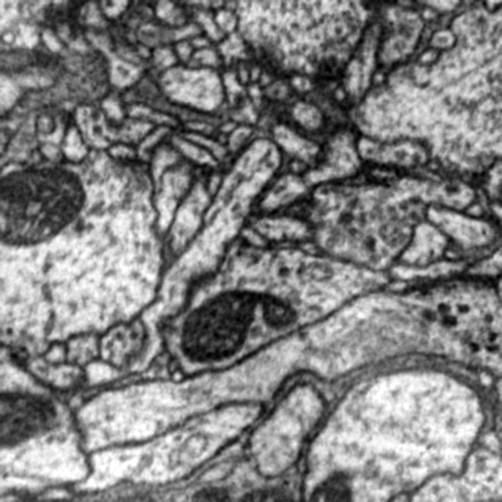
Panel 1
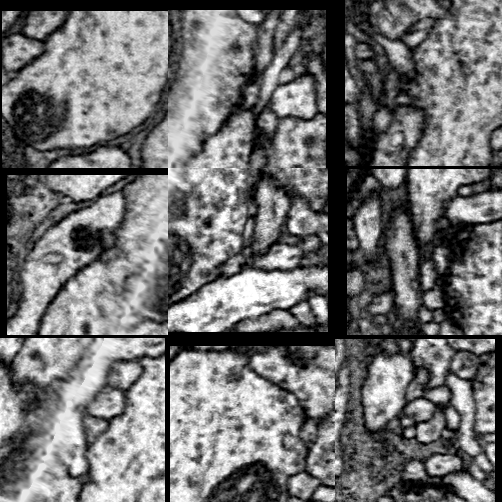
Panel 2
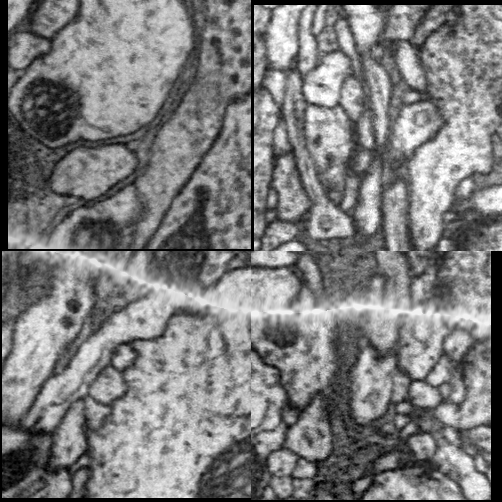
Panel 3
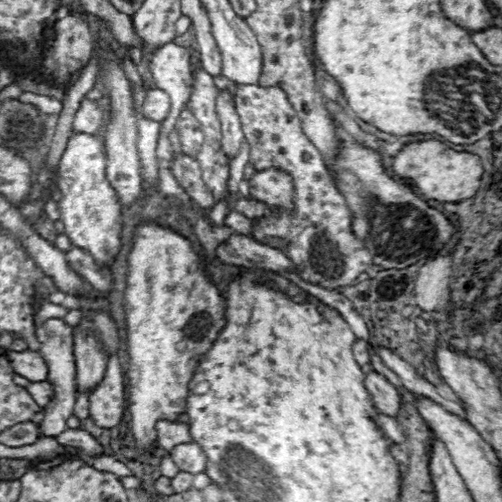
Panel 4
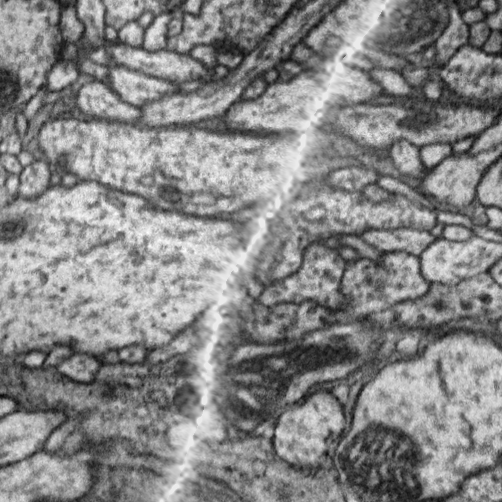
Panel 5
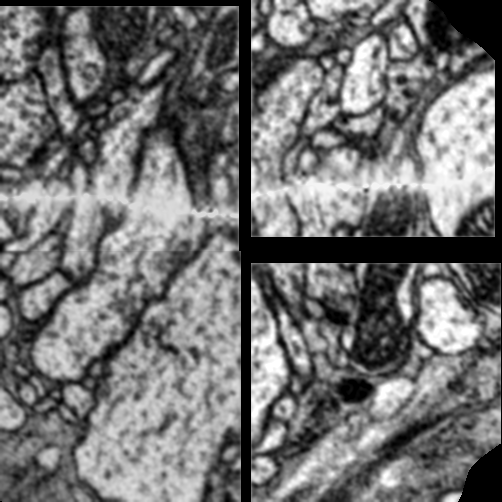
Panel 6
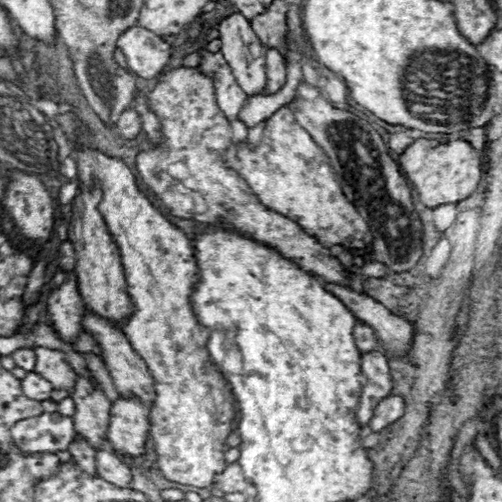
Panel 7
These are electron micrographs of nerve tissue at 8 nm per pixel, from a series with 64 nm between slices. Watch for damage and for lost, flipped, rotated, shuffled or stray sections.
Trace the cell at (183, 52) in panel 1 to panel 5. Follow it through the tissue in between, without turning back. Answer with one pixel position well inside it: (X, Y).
(154, 37)

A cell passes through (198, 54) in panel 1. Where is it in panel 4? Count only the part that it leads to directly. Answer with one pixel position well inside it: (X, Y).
(82, 405)

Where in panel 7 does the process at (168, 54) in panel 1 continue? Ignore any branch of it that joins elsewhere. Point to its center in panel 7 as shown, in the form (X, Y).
(36, 387)

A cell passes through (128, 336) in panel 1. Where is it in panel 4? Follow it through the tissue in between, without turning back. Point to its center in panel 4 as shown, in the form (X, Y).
(361, 353)

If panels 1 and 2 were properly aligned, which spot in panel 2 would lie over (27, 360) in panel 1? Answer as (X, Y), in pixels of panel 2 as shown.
(81, 454)

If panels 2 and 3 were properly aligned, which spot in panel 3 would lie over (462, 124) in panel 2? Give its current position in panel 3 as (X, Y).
(465, 123)

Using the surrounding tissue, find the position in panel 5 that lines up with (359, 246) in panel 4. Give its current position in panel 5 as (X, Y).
(241, 352)

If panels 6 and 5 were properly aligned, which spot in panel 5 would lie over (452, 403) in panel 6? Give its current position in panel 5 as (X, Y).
(233, 477)

